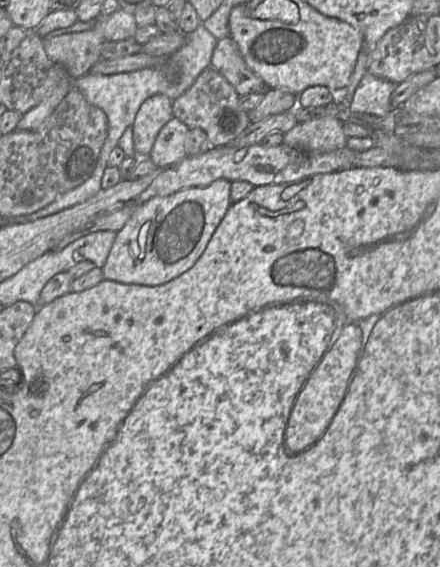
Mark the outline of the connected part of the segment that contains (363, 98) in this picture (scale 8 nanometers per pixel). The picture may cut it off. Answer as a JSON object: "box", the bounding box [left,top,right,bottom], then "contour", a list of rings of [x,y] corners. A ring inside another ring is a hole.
{"box":[348,72,397,117],"contour":[[[369,72],[362,77],[348,108],[354,114],[384,117],[392,109],[391,95],[397,84]]]}

